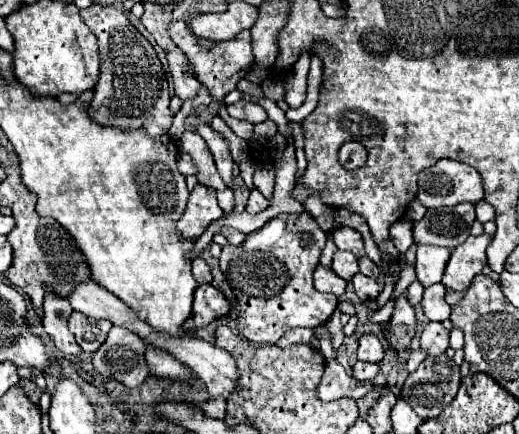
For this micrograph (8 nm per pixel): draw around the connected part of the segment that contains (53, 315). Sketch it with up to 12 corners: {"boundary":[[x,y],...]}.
{"boundary":[[44,287],[46,333],[62,353],[82,349],[66,325],[72,307],[68,299]]}

